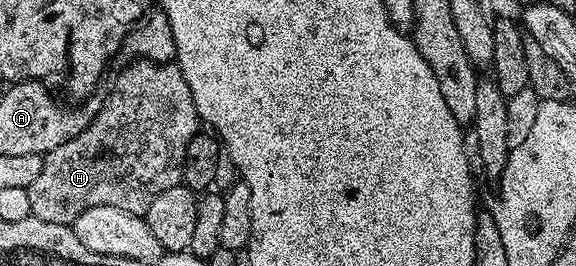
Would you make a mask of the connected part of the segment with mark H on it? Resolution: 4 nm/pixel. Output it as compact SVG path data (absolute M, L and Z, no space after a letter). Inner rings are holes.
M145 64L133 67L120 79L104 114L87 124L73 139L43 156L44 164L38 177L27 187L31 218L50 221L54 225L71 225L83 211L100 205L114 205L114 209L144 215L150 209L150 201L154 201L158 193L181 186L186 145L190 145L201 127L190 85L184 87L176 71L171 68L150 68Z

